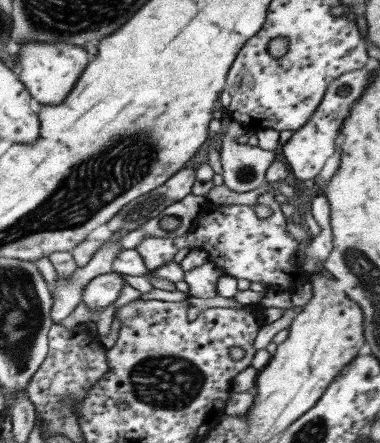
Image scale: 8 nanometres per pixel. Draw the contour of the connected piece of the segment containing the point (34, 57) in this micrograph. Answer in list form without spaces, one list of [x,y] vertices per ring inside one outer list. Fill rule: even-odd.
[[[28,42],[19,47],[17,54],[18,63],[21,67],[19,78],[28,87],[33,96],[35,104],[42,106],[58,106],[75,90],[80,76],[85,73],[90,65],[88,52],[80,46],[66,44],[66,42],[56,42],[56,44],[46,44],[46,42]]]

